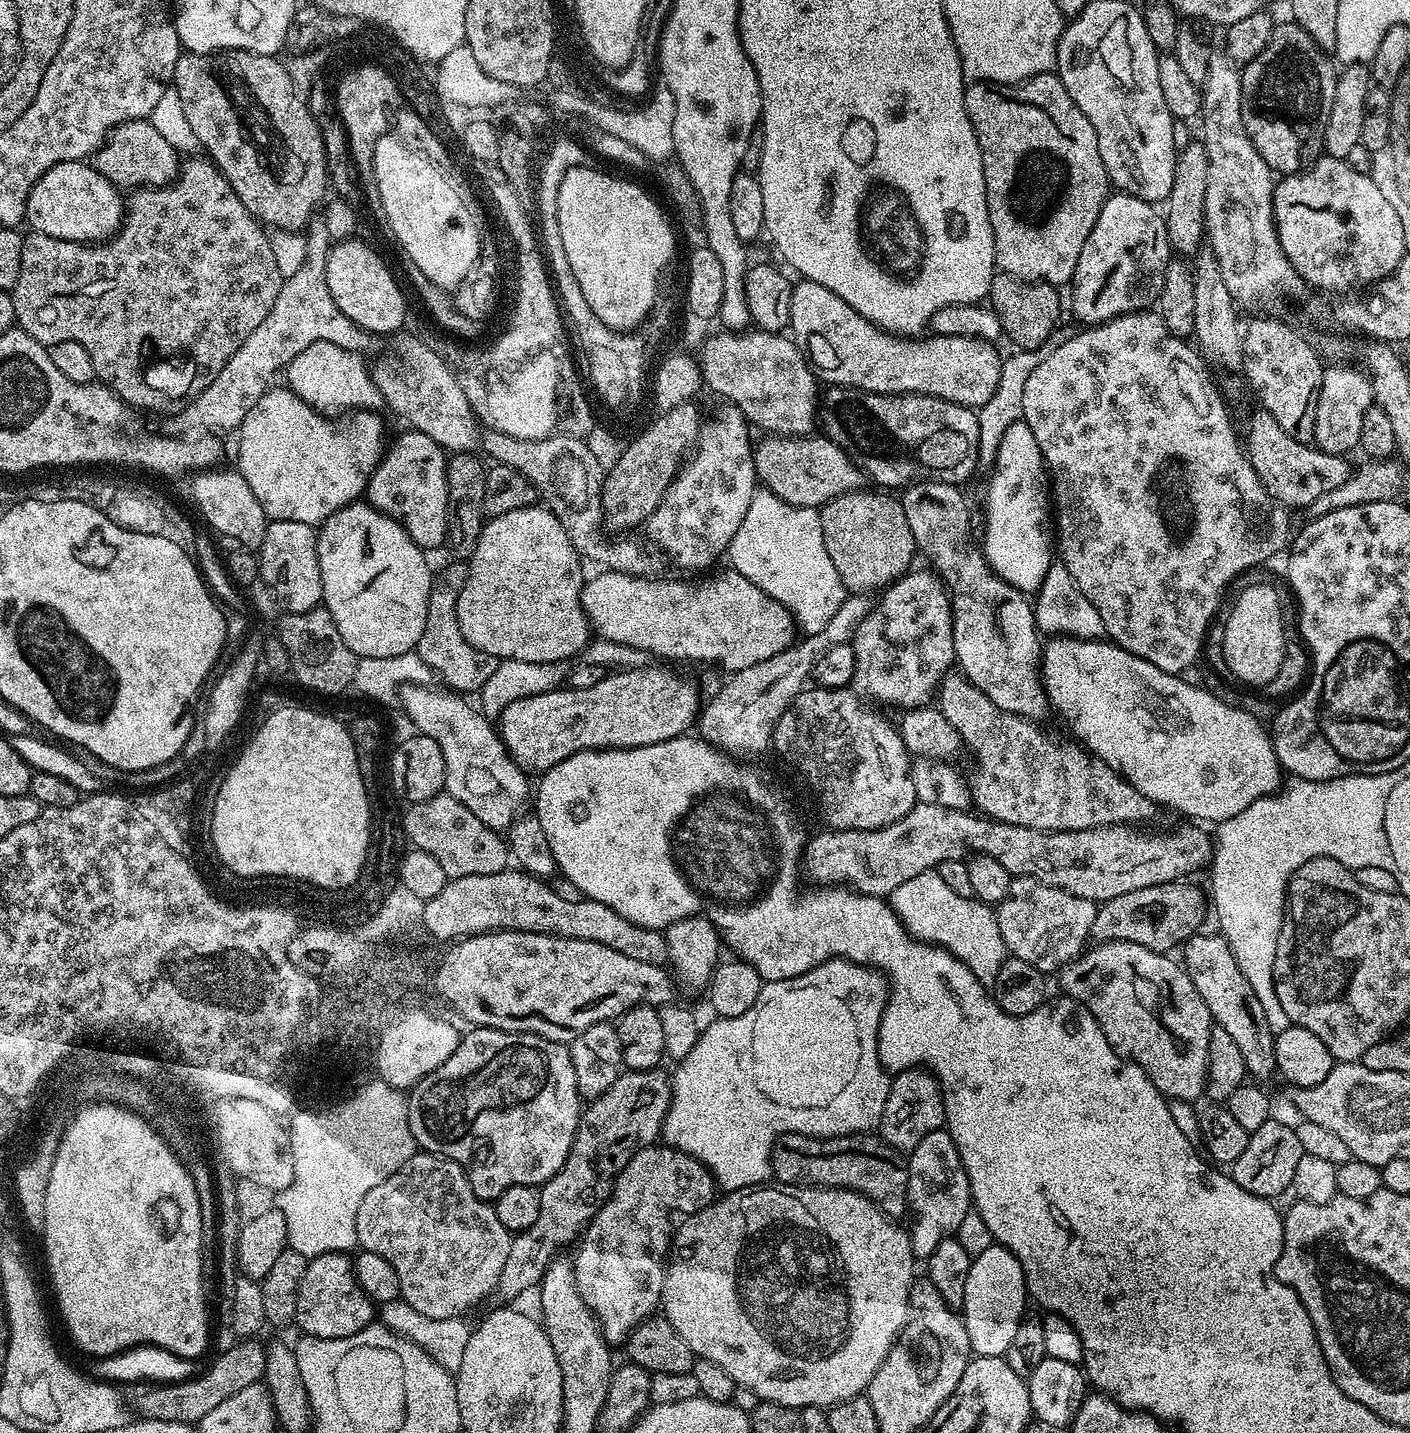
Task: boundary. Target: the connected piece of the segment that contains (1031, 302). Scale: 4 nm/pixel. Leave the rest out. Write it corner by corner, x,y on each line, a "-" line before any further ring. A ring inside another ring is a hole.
997,271
988,288
987,299
990,308
1000,320
1002,333
1016,343
1020,350
1040,350
1047,342
1048,335
1056,328
1056,319
1060,316
1060,296
1055,287
1043,282
1018,280
1008,273

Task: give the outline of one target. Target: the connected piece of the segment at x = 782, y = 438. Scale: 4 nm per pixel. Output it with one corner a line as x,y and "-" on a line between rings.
772,434
753,449
753,466
757,481
769,492
796,508
820,508
834,497
859,491
866,477
845,449
818,434
791,436

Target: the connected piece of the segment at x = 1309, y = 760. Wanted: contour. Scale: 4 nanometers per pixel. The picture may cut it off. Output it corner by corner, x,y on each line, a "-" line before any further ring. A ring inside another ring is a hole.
1309,679
1303,685
1299,695
1292,699
1289,699
1287,701
1289,704
1277,714
1276,721
1270,724
1272,746
1281,769
1287,775
1289,772
1289,777
1297,780
1333,780
1344,776
1344,766
1336,760
1334,750
1328,746
1334,740
1326,740
1326,738
1330,738
1326,732
1326,724
1330,724
1330,722
1324,720
1316,712
1316,684
1314,681

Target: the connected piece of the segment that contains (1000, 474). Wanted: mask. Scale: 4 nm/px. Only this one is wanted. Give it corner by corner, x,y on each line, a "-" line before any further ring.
1023,418
1006,427
998,442
996,458
990,464
992,477
984,496
984,546
982,555
989,568
1011,587
1025,594
1035,593
1054,560
1054,532
1050,527
1050,484
1046,479
1044,456
1038,450
1034,430

